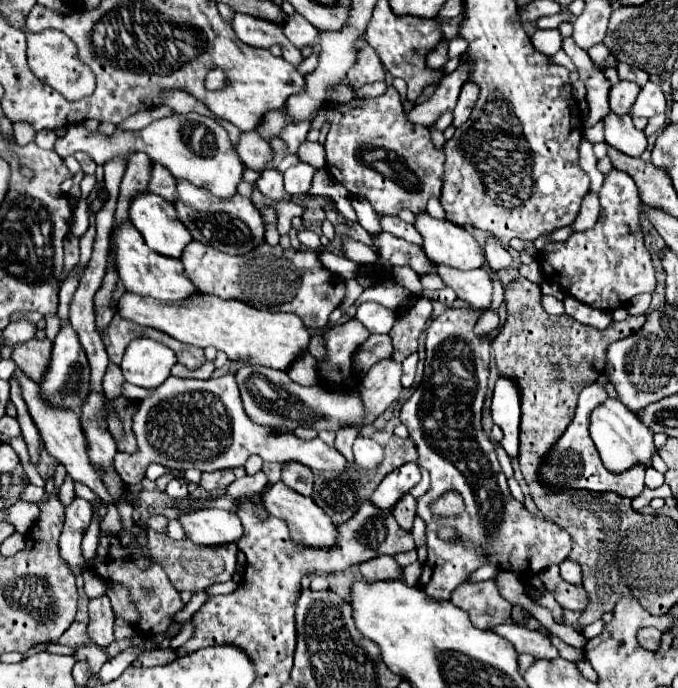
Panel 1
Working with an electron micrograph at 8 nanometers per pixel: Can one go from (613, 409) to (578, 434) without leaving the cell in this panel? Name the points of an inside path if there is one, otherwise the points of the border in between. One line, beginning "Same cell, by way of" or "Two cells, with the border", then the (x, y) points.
Two cells, with the border (609, 399), (597, 408), (594, 408), (594, 411), (591, 413), (589, 435), (598, 449), (599, 457), (604, 466), (610, 472), (619, 473)

